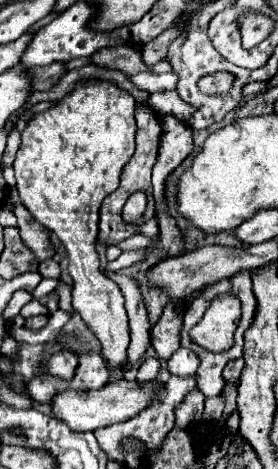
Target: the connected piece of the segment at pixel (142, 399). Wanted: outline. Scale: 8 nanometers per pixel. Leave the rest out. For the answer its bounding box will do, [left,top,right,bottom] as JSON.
[52,380,162,432]

